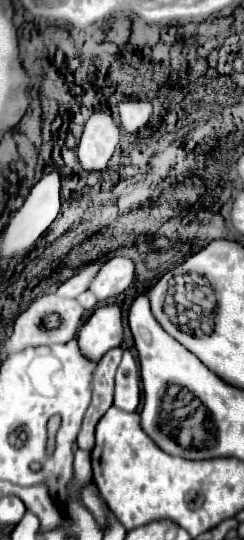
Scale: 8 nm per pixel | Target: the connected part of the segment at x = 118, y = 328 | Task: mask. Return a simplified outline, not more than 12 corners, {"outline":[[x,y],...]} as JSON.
{"outline":[[124,304],[94,310],[80,348],[102,358],[124,340]]}

